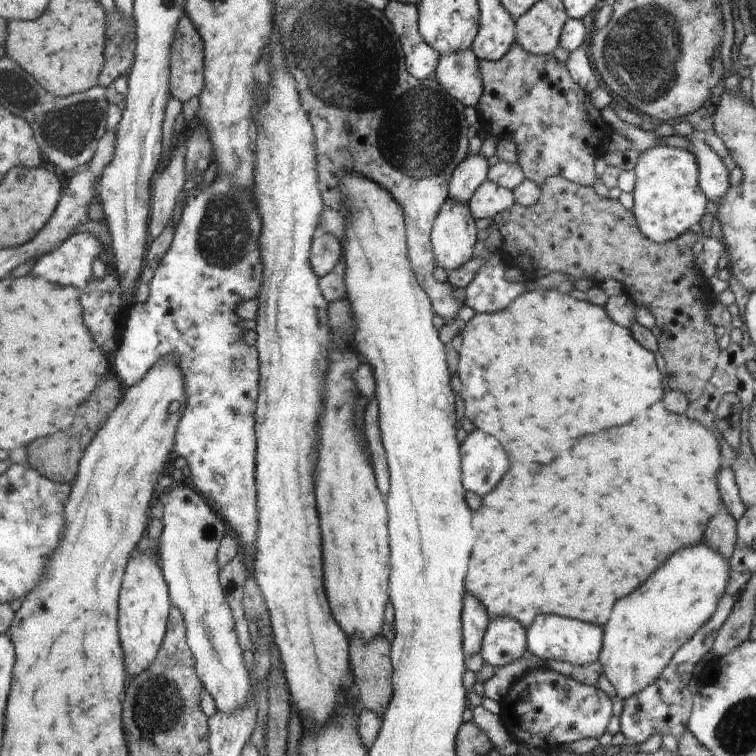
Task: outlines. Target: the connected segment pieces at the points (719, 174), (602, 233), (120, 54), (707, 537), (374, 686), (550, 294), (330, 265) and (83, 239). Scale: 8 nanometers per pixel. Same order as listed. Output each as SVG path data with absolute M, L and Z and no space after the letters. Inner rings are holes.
M690 136L687 139L692 146L691 152L695 158L699 159L701 167L700 187L709 200L715 200L719 203L724 199L731 186L729 171L725 168L723 160L709 148L704 139L691 139Z
M562 175L546 178L536 205L512 206L511 210L500 213L493 220L494 228L500 231L505 241L499 255L506 266L517 266L529 279L560 271L575 282L592 279L596 285L600 285L604 280L613 279L622 283L625 294L636 305L647 307L653 312L655 326L663 332L658 344L659 352L666 361L668 386L672 391L682 392L690 403L702 397L716 366L719 366L719 355L724 351L724 346L720 346L720 326L711 324L708 319L708 310L717 302L717 295L699 274L692 254L693 245L703 239L701 229L689 231L672 241L653 242L642 234L635 216L618 200L602 198L592 187L581 186Z
M116 8L108 14L104 67L99 75L100 87L112 85L118 78L128 78L135 64L137 36L135 24L129 23Z
M720 504L718 513L710 518L703 535L704 543L730 560L737 538L737 521L728 512L727 507Z
M380 633L370 641L363 641L360 636L351 638L351 666L356 673L356 687L360 688L359 702L364 709L371 710L380 716L387 713L390 694L392 694L392 664L390 664L390 642Z
M558 290L525 291L520 294L510 305L502 311L494 313L476 313L464 326L460 326L462 349L459 351L459 362L456 375L461 381L458 392L466 406L465 418L468 418L478 430L484 430L486 434L492 434L494 438L500 438L504 446L508 446L508 454L512 454L512 464L534 460L538 464L550 464L556 456L562 456L570 450L570 446L586 434L596 434L600 430L630 422L638 412L642 412L646 406L660 403L664 378L660 370L656 368L654 353L648 351L631 334L629 328L623 328L615 324L605 312L603 307L591 304L588 301L576 300L572 296L564 295Z
M317 232L311 242L311 270L318 277L329 274L343 254L340 242L333 236Z
M72 233L53 252L41 257L29 273L63 286L75 287L80 293L92 275L92 260L98 256L100 244L89 233Z

